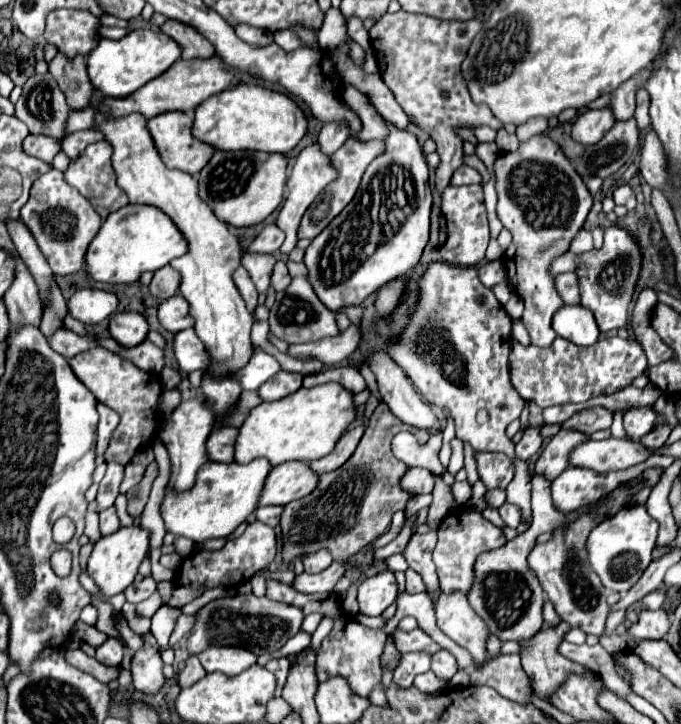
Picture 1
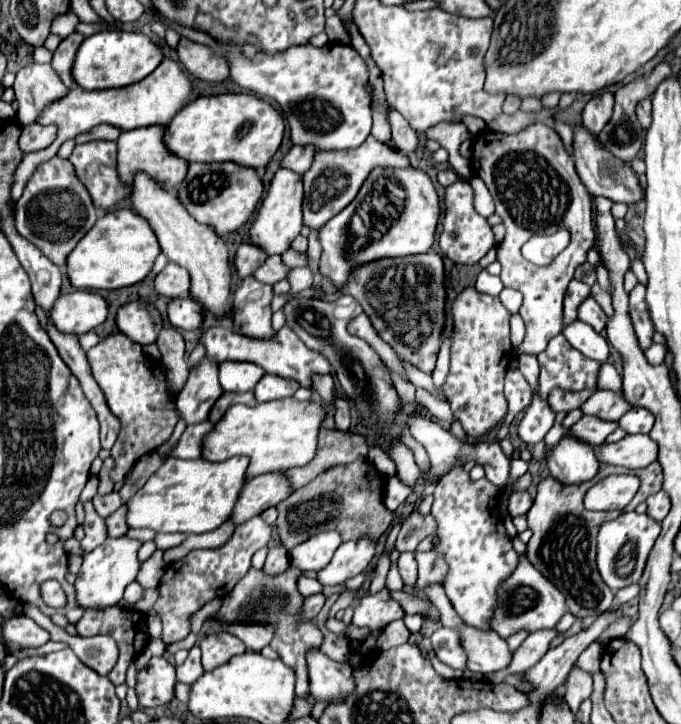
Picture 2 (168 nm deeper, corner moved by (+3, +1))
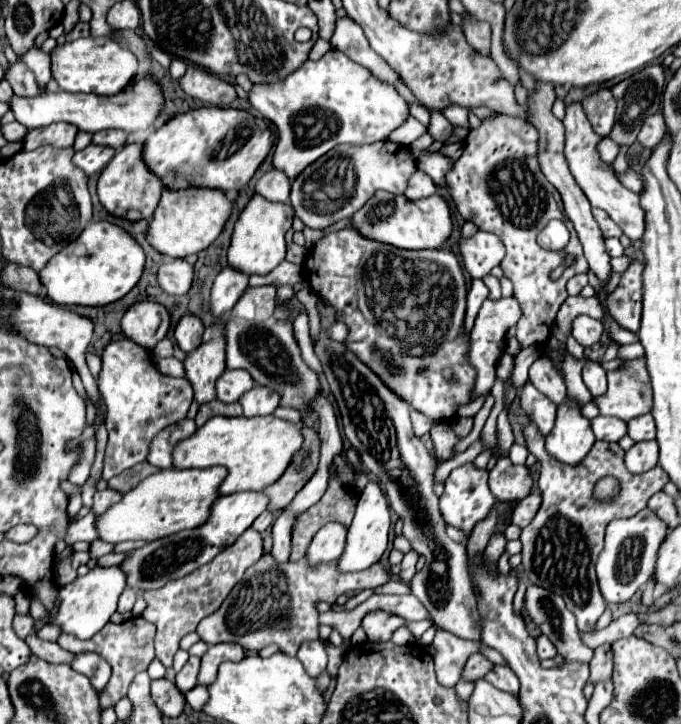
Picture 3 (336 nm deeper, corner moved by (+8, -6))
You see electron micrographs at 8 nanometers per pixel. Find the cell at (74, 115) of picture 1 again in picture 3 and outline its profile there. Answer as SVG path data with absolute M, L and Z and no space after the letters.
M148 73L140 81L136 81L134 87L118 95L112 95L112 97L86 95L86 93L64 93L64 91L38 95L32 99L14 95L10 101L10 109L14 111L16 121L20 121L28 129L38 129L38 127L46 127L48 123L64 121L64 123L76 125L78 131L86 131L86 133L96 133L102 129L122 129L128 133L136 133L136 131L146 131L148 127L152 127L154 119L164 109L164 91L160 83Z

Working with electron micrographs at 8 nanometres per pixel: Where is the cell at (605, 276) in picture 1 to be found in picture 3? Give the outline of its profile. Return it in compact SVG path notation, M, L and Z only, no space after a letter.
M580 315L580 317L574 319L574 323L572 323L572 337L574 337L580 345L584 345L584 347L590 347L590 345L598 343L600 337L602 337L602 333L604 333L602 323L600 323L598 319L588 317L588 315Z

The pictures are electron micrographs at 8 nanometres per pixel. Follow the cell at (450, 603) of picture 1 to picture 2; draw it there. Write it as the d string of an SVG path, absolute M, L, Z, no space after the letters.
M465 626L457 630L463 638L463 648L469 654L469 670L477 674L491 674L503 670L511 664L511 650L507 642L497 636L497 632L481 632L477 628Z

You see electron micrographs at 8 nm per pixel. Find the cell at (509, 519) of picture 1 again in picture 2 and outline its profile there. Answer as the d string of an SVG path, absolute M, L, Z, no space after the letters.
M527 490L515 492L515 494L511 494L511 498L509 498L509 514L511 514L511 516L527 514L529 508L531 508L531 504L533 504L533 498L529 496Z

